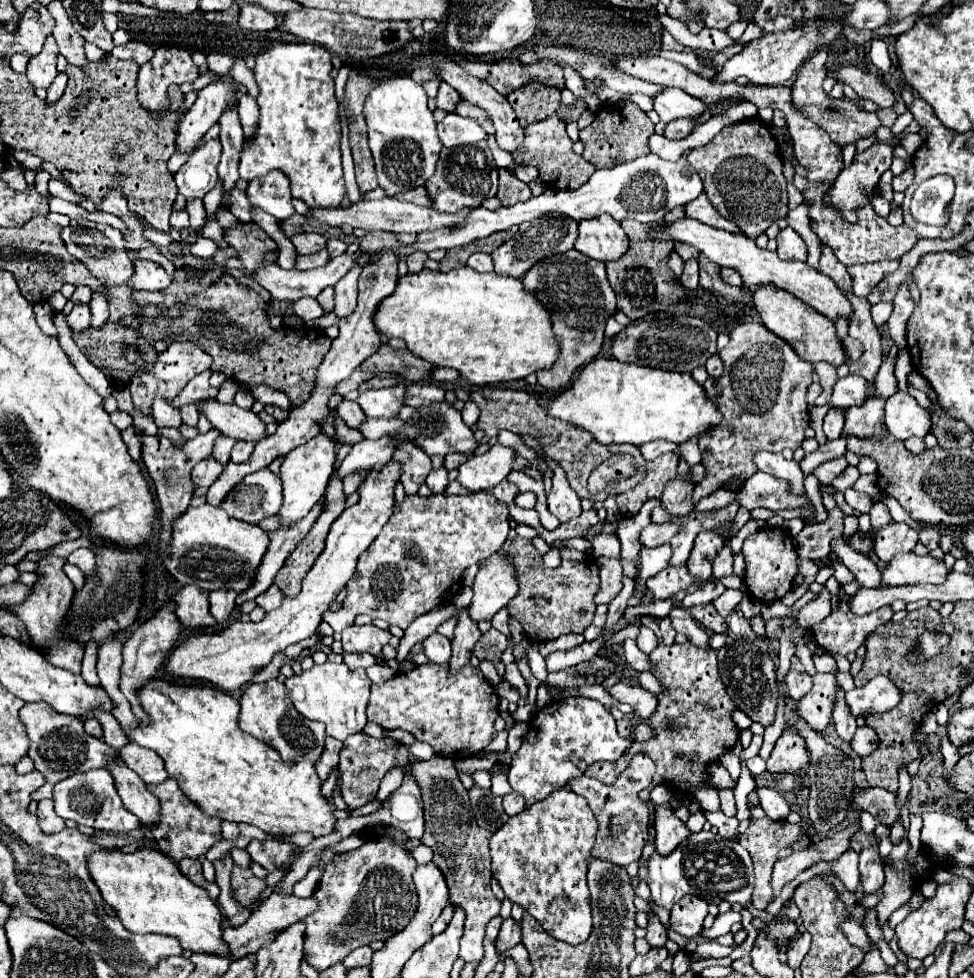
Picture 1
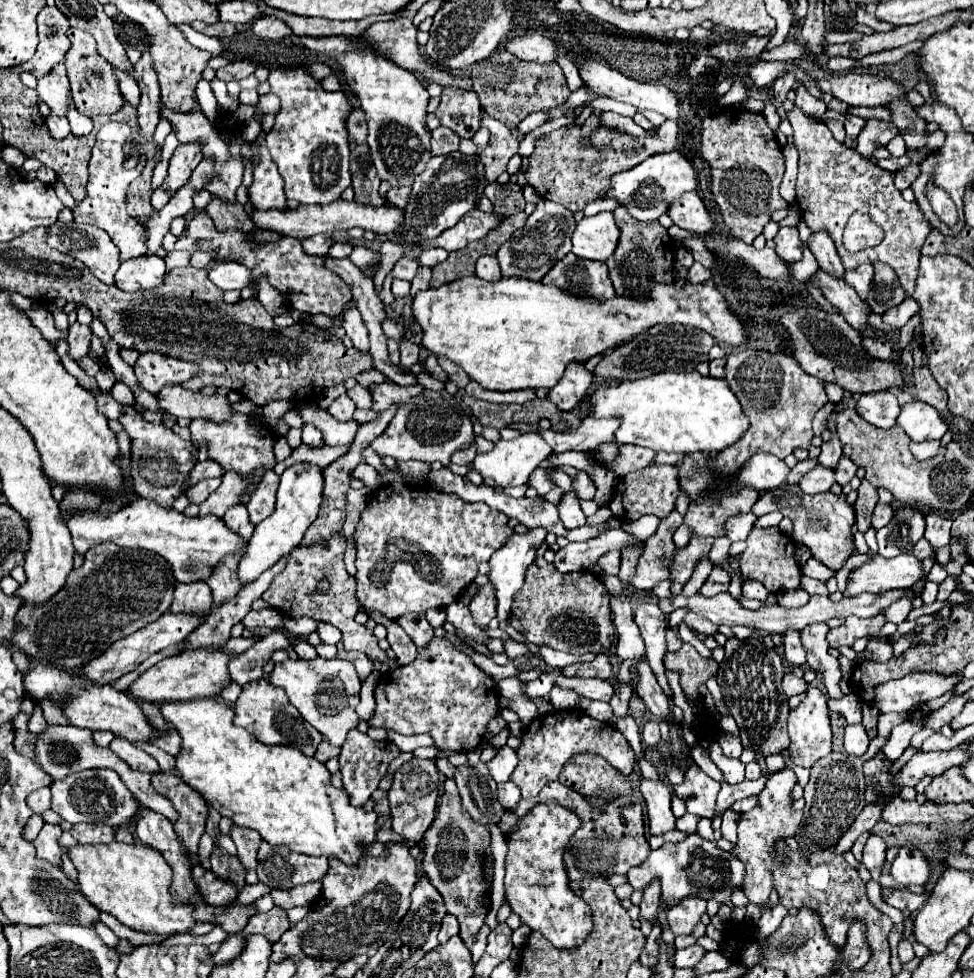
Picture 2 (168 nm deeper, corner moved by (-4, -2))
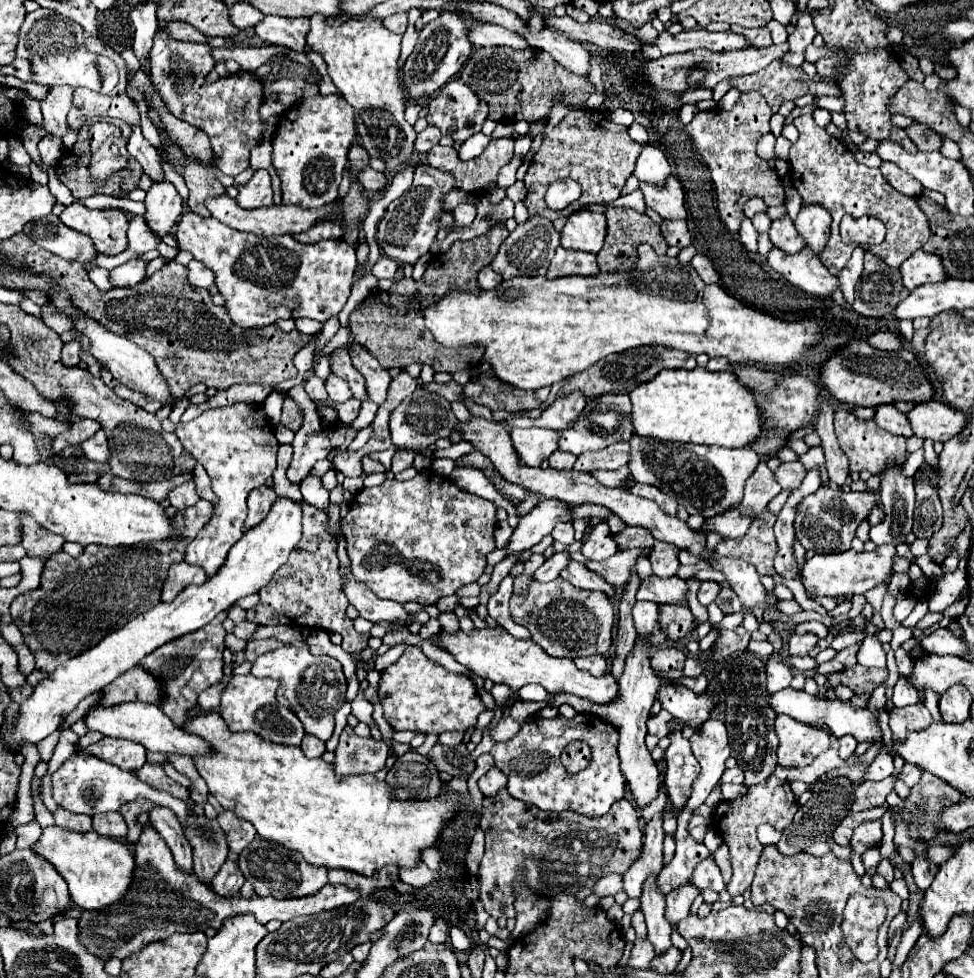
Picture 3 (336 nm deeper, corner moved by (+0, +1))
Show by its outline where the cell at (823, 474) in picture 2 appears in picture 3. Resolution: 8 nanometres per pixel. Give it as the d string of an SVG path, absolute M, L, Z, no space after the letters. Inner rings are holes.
M795 461L795 463L781 463L781 467L775 471L777 483L783 489L787 489L787 491L799 489L801 481L805 479L805 475L807 475L807 471L805 471L805 467L799 461Z

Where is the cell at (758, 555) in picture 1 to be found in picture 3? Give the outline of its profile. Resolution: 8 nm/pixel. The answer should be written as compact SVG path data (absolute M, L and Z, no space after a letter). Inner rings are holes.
M763 511L759 517L755 517L745 537L719 541L715 553L719 557L735 557L755 565L759 575L777 575L773 567L773 559L777 557L777 541L773 535L775 519L777 517L773 513Z

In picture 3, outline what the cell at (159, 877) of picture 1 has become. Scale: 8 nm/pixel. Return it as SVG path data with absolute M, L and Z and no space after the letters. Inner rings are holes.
M61 827L43 829L41 839L33 847L35 853L55 865L63 879L67 879L71 901L81 909L105 909L119 903L133 881L135 855L127 843L103 837L95 831L71 833Z

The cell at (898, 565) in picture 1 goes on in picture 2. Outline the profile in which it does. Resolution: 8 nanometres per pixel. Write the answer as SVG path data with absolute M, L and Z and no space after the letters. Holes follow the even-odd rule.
M873 554L865 564L849 572L847 590L849 596L859 596L861 592L887 592L911 588L921 578L921 560L913 554L895 556L891 560Z

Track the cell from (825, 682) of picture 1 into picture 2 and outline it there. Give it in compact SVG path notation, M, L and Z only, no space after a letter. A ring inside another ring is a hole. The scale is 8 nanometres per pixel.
M809 684L805 700L789 712L787 718L787 732L791 738L791 744L787 748L787 756L795 766L801 768L813 768L813 764L827 756L831 752L831 726L829 726L829 708L827 708L827 696L819 684Z

